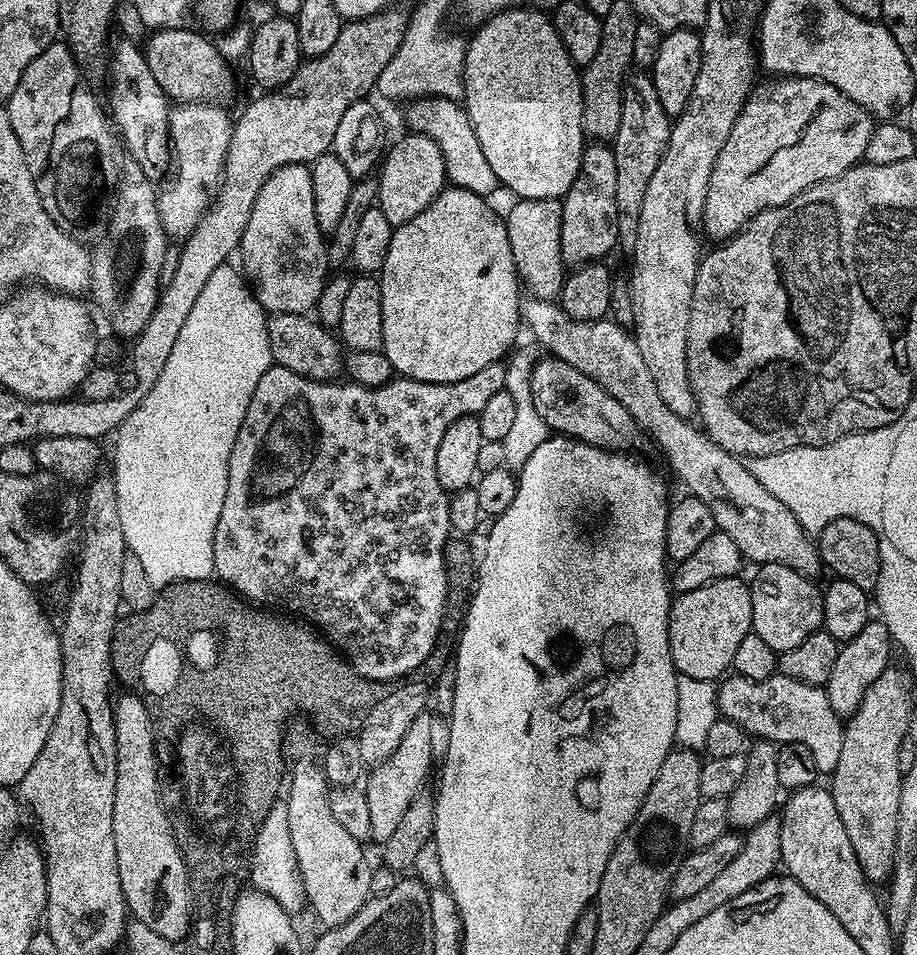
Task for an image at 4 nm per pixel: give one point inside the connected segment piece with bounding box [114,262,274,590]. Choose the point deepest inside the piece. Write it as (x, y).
(173, 452)

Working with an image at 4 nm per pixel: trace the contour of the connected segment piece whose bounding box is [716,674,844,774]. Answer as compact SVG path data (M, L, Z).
M732 674L717 687L716 707L723 719L732 720L749 737L770 740L777 746L806 746L806 750L814 754L817 773L831 774L838 766L844 724L834 706L830 706L830 698L823 687L815 688L779 674L765 680L751 680Z

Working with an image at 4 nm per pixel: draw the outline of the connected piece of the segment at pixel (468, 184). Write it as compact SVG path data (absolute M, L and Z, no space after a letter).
M436 98L431 102L409 103L407 108L409 129L434 138L442 154L442 162L448 175L447 183L485 198L491 197L491 192L498 188L498 181L494 170L490 170L490 162L486 162L486 154L482 154L482 146L478 146L474 126L470 126L470 118L463 107L455 100Z

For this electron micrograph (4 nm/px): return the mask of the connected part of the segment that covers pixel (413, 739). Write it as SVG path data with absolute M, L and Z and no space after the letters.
M428 713L418 714L418 718L414 718L410 730L406 730L406 738L402 738L398 750L394 750L392 756L375 765L367 773L366 795L370 808L370 830L373 841L383 842L390 838L390 834L394 834L398 822L402 819L402 814L406 814L406 806L410 806L412 799L425 787L424 782L428 778L428 771L431 770L432 765L434 768L429 723Z

